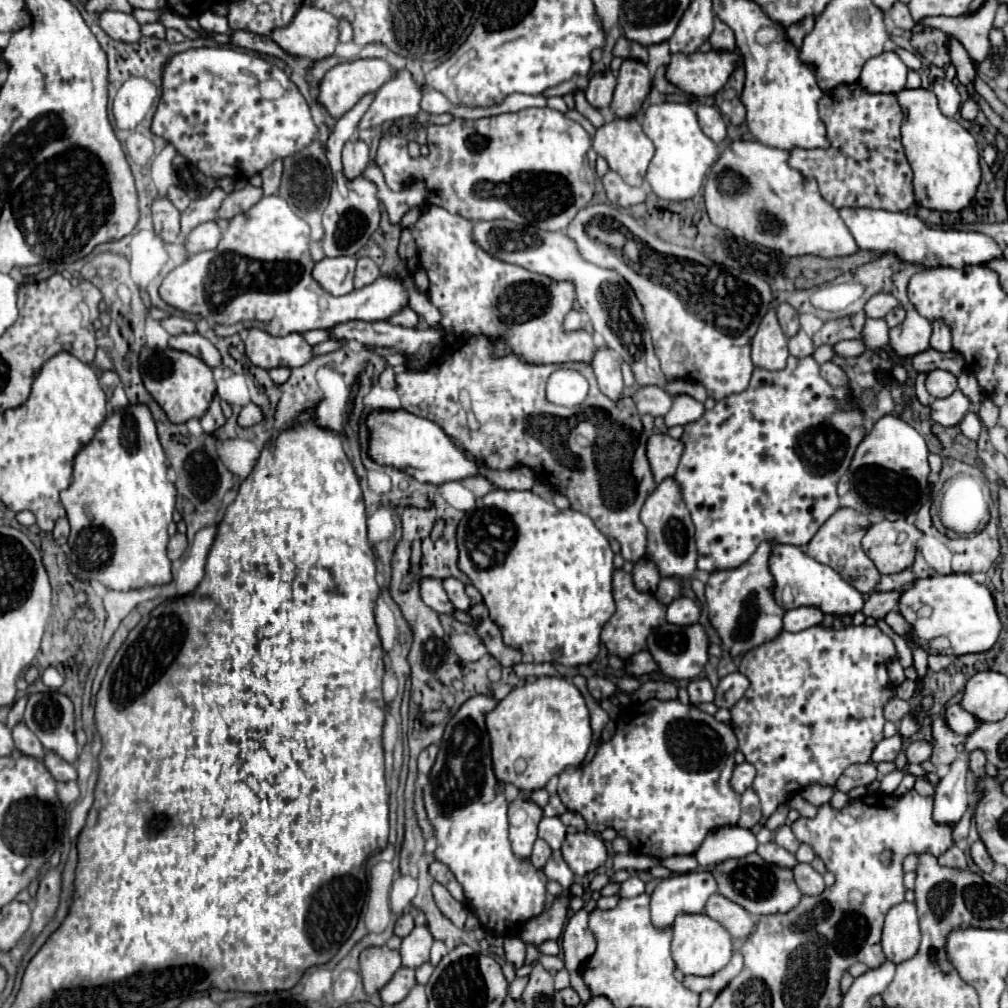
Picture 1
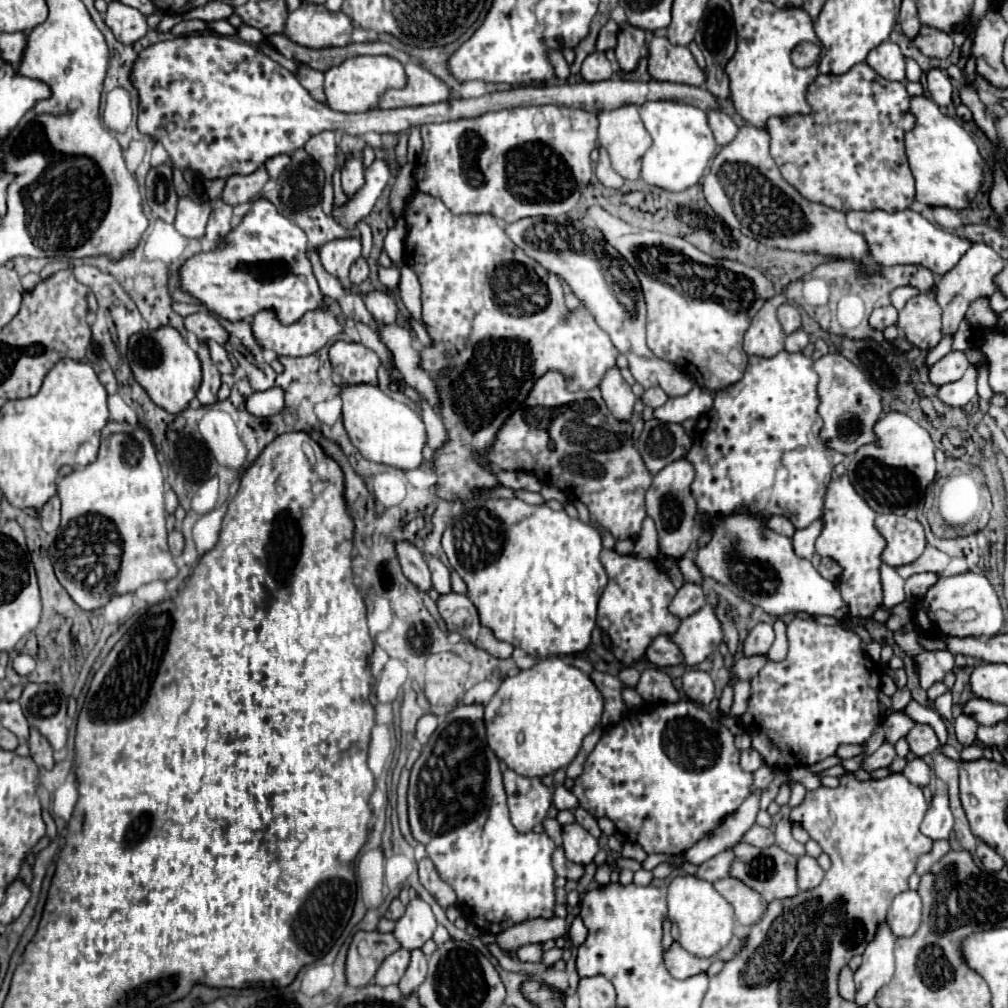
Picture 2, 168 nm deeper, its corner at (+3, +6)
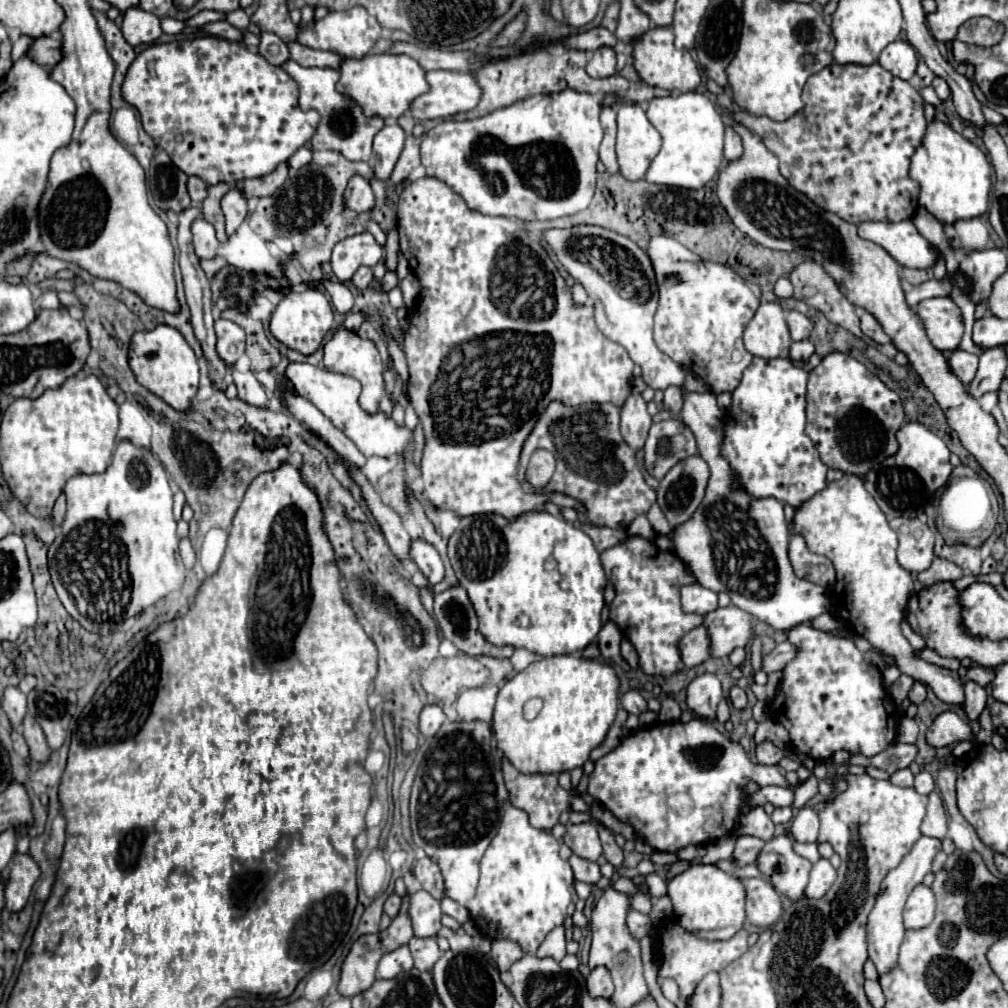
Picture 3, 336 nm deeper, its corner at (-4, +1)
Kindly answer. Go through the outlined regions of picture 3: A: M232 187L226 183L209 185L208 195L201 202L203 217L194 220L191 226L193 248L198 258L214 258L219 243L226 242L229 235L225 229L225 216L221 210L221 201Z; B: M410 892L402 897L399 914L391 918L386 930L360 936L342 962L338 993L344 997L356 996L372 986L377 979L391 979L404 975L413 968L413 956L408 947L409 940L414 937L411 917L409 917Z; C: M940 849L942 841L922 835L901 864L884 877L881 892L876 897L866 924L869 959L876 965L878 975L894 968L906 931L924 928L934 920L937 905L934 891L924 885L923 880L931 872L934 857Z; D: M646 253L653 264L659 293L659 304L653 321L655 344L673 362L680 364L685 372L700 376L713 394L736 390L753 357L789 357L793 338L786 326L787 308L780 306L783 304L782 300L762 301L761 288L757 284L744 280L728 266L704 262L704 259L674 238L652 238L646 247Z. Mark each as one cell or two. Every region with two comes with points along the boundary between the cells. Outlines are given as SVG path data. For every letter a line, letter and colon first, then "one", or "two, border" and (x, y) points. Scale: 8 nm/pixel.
A: two, border (202, 217), (211, 224), (219, 242)
B: two, border (406, 945), (400, 945), (387, 951), (379, 958), (376, 966), (377, 978)
C: two, border (922, 883), (919, 883), (907, 895), (904, 902), (902, 923), (907, 930)
D: two, border (762, 301), (745, 325), (742, 335), (744, 347), (753, 356)

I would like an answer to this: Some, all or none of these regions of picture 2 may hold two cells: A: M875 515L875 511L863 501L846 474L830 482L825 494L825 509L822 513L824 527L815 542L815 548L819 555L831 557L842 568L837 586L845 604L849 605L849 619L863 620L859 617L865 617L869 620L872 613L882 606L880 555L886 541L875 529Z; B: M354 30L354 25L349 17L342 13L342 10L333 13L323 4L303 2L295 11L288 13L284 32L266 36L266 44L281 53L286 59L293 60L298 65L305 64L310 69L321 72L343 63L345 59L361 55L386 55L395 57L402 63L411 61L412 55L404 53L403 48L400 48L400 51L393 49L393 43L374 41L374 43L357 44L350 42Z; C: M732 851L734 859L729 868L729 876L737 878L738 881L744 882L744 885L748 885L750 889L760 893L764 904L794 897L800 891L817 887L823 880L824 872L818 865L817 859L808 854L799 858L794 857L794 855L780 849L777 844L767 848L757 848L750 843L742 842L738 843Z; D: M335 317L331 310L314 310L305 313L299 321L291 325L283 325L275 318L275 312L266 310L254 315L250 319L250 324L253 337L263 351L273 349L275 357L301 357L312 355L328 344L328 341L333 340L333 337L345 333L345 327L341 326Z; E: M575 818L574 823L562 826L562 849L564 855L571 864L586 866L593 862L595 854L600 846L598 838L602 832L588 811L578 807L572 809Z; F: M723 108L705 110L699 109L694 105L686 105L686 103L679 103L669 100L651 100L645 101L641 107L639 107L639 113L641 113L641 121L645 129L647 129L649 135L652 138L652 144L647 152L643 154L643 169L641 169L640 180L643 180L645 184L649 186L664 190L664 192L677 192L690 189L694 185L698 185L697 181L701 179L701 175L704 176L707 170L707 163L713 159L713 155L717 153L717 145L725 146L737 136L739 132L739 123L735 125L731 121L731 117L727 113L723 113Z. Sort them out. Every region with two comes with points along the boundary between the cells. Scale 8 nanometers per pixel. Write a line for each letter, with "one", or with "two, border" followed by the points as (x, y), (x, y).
A: one
B: two, border (284, 32), (293, 41), (309, 48), (340, 46), (350, 42)
C: two, border (798, 858), (795, 865), (795, 877), (797, 887), (800, 890)
D: one
E: two, border (575, 822), (586, 829), (597, 838)
F: two, border (706, 112), (708, 126), (714, 140), (718, 144)

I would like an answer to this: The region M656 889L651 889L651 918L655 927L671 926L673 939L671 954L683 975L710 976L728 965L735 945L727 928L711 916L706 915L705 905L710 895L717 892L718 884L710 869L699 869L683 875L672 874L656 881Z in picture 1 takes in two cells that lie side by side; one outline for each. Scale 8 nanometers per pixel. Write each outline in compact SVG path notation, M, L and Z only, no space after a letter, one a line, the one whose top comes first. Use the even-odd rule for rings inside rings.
M710 869L672 874L655 884L656 889L650 891L651 918L660 928L673 925L673 919L682 913L703 912L708 898L718 889Z
M706 912L682 913L673 919L671 925L673 939L671 944L671 954L677 967L683 975L710 976L720 971L728 965L733 955L735 945L727 928L718 923Z

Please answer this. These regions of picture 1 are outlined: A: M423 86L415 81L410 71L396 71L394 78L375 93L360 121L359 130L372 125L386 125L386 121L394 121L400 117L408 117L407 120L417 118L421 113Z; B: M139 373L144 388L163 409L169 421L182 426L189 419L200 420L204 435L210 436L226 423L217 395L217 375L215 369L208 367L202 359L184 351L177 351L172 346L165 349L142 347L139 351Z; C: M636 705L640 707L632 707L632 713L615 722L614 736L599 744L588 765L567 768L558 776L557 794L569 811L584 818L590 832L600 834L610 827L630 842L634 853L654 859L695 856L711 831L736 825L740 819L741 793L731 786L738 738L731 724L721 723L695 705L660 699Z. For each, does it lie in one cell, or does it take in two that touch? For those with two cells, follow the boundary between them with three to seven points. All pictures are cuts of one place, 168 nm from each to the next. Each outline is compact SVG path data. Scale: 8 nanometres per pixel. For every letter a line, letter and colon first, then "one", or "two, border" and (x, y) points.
A: one
B: two, border (216, 394), (211, 398), (200, 419)
C: one

